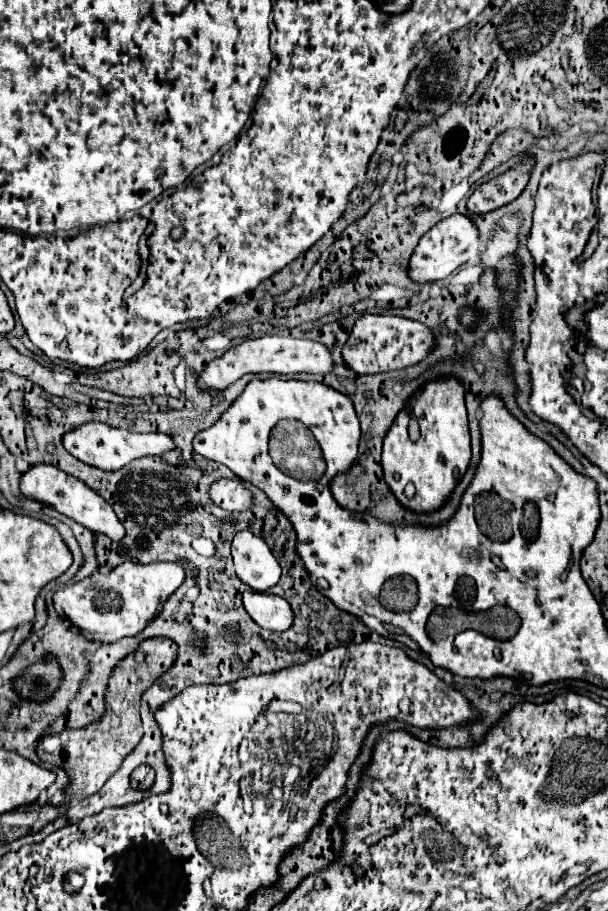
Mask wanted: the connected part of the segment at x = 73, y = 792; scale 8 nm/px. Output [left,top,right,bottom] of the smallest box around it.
[36,638,176,808]

